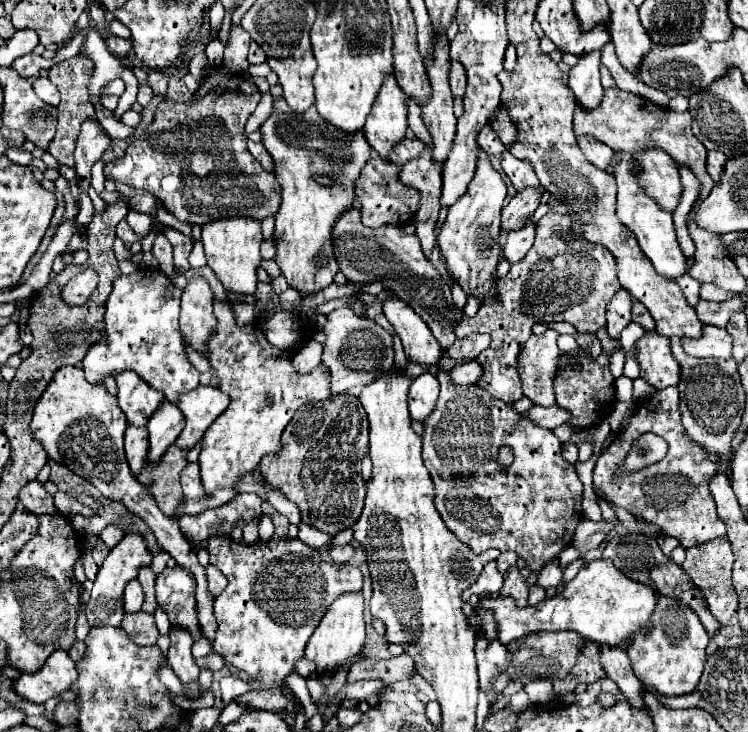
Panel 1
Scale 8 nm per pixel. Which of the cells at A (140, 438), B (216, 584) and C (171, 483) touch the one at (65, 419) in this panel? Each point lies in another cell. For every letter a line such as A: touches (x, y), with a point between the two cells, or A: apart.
A: touches (125, 454)
B: touches (207, 584)
C: touches (154, 499)

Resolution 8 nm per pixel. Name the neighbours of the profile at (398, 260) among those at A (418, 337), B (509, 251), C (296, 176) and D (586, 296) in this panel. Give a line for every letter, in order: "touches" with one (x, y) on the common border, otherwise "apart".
A: touches (421, 317)
B: apart
C: touches (331, 239)
D: touches (457, 326)

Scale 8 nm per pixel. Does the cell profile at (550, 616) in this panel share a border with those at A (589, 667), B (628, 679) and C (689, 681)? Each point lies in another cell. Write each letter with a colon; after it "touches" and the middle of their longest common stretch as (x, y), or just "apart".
A: touches (591, 641)
B: touches (612, 647)
C: touches (651, 621)

